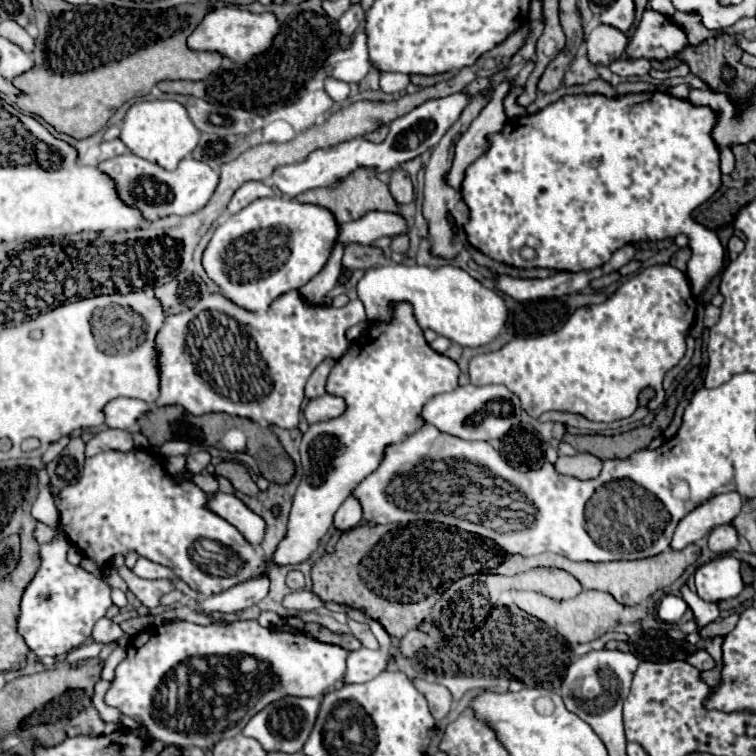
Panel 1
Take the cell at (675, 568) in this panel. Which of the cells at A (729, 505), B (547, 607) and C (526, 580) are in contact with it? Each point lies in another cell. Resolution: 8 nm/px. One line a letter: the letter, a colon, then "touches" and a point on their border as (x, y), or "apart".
A: touches (685, 546)
B: touches (608, 594)
C: touches (569, 573)

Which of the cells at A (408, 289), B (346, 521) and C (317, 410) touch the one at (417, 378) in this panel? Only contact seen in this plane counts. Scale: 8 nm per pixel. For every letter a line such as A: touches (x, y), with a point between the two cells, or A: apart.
A: touches (391, 312)
B: touches (338, 509)
C: touches (332, 417)

